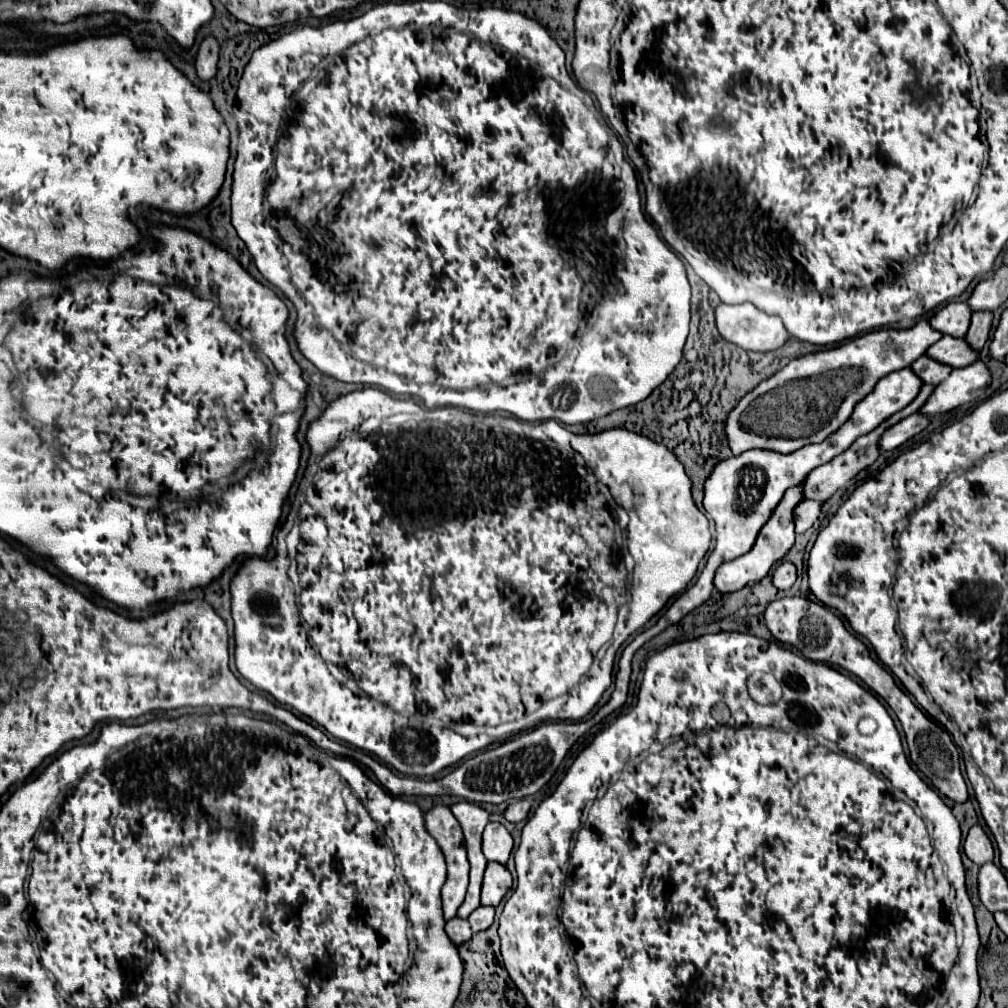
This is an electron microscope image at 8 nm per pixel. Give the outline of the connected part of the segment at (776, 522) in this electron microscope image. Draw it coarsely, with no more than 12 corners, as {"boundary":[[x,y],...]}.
{"boundary":[[787,489],[753,549],[717,567],[721,593],[761,581],[795,543],[793,507]]}

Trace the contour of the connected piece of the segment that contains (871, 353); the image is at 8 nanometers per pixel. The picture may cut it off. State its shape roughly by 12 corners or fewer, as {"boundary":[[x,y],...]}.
{"boundary":[[923,319],[793,359],[741,397],[733,455],[793,453],[943,335]]}

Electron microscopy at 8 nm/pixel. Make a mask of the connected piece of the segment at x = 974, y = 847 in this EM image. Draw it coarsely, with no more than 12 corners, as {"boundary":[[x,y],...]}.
{"boundary":[[979,825],[969,829],[963,853],[979,867],[993,861],[993,845]]}

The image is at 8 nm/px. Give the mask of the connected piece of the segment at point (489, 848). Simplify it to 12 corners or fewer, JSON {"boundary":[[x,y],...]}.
{"boundary":[[487,823],[483,855],[507,863],[513,839],[501,823]]}

